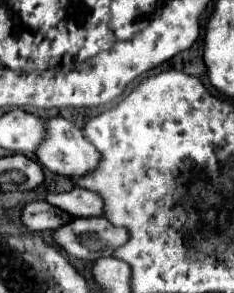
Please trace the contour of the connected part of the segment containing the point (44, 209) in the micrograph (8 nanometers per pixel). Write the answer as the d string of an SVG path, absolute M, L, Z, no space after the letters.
M47 201L41 203L29 203L23 209L23 223L31 231L55 231L63 223L69 223L69 219L75 219L73 215L67 215L65 211L59 211L57 207L49 205Z

